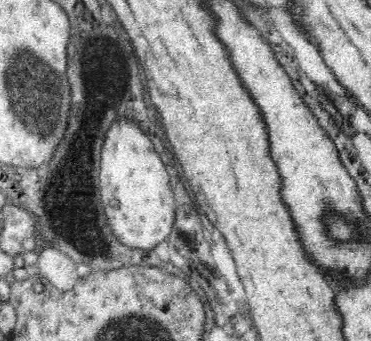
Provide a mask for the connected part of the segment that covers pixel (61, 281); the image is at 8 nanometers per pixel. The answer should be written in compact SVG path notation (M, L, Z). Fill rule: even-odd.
M44 248L36 265L39 275L63 292L71 291L79 279L78 264L57 248Z

